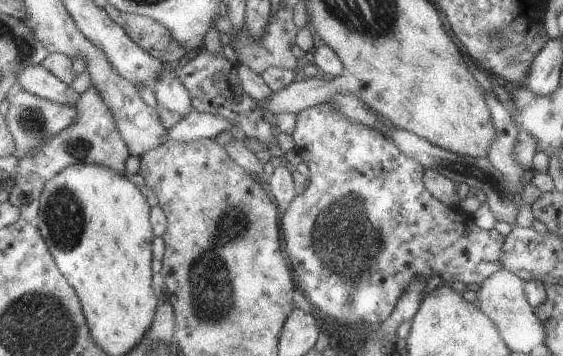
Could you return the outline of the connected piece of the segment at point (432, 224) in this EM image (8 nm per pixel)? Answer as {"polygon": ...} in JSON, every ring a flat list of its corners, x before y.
{"polygon":[[330,102,305,109,297,116,297,126,292,137,296,149,300,151,300,156,309,168,309,178,306,189,292,200,292,203,284,212,282,229,285,231,287,254,290,255,290,263,293,263,299,287,309,297,310,303,317,307,320,315,330,316,338,321,339,326,347,325,351,329,352,327,367,326,373,323,380,323,381,325,395,312,402,296,417,280,426,282,428,279,432,279,434,275,438,275,447,283,460,281,464,285,474,283,474,285,480,286,490,274,502,269,501,247,504,243,504,236,500,235,494,228,478,229,472,223,470,215,452,205,446,206,440,199,436,199,424,187,425,167,418,160,408,157,393,140,365,124,351,120,342,112,338,112]]}

